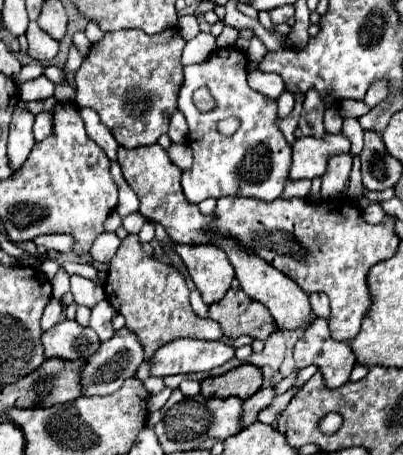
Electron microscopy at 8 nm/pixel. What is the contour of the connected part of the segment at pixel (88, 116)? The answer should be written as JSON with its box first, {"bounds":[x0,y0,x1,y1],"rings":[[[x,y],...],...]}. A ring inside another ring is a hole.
{"bounds":[80,107,118,161],"rings":[[[82,107],[80,109],[80,117],[86,125],[86,133],[92,137],[92,141],[96,145],[100,145],[100,149],[104,149],[104,153],[110,157],[110,161],[116,159],[116,149],[118,149],[118,143],[116,139],[112,137],[112,133],[100,123],[100,117],[96,115],[94,109],[86,109]]]}

